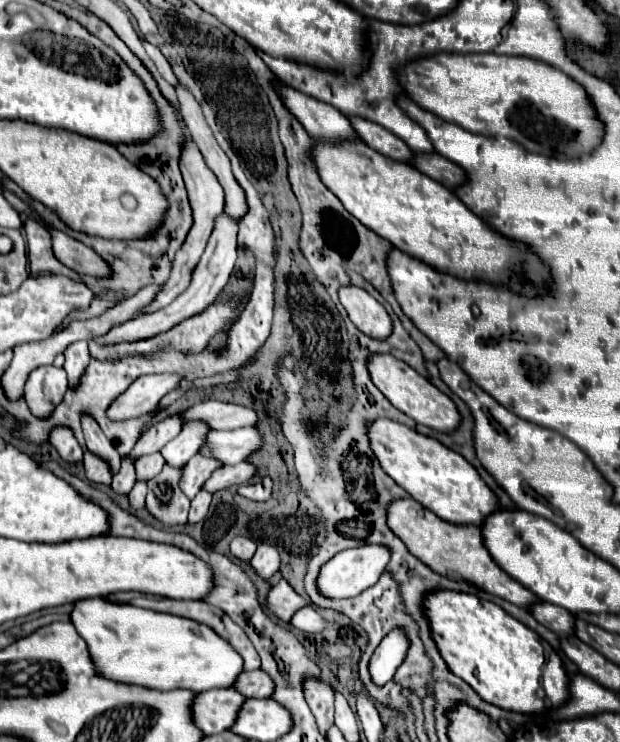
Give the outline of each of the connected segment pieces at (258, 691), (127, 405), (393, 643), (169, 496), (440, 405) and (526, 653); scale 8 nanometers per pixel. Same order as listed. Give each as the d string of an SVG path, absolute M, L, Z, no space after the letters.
M261 669L241 673L231 687L235 691L239 691L243 697L259 697L259 699L263 699L263 697L269 697L273 693L273 681Z
M145 375L137 379L111 403L111 407L107 409L107 417L111 421L125 421L151 413L157 407L159 399L173 391L177 381L177 375Z
M391 631L375 649L371 661L369 661L369 673L371 681L375 685L385 685L393 679L393 671L401 665L401 659L405 659L405 651L409 647L409 641L403 631Z
M165 465L157 479L147 483L147 511L165 527L177 527L187 523L189 499L179 489L179 477L181 469Z
M375 353L375 355L369 355L367 371L369 371L369 377L375 383L375 387L393 403L393 407L397 407L399 411L403 411L405 415L415 419L417 423L427 425L437 431L453 431L459 427L461 415L459 415L455 403L445 393L441 393L433 383L429 383L429 379L421 377L415 369L411 369L405 361L393 357L389 353Z
M441 589L427 593L421 607L449 671L469 683L485 701L517 713L545 713L545 707L565 703L569 675L561 657L499 605L471 593Z

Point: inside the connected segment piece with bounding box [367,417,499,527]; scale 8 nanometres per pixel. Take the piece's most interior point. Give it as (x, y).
(441, 480)

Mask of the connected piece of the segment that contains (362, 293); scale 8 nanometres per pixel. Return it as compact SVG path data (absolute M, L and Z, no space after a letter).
M355 285L339 287L339 301L355 327L365 335L373 339L387 339L391 335L391 317L365 289Z

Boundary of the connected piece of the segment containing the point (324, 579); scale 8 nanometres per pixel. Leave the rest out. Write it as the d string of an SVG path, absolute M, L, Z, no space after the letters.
M361 545L353 549L345 549L337 553L333 559L329 559L317 577L317 591L323 597L329 599L349 599L359 595L361 591L369 589L371 585L377 583L377 579L383 575L385 567L389 563L389 549L381 545Z

